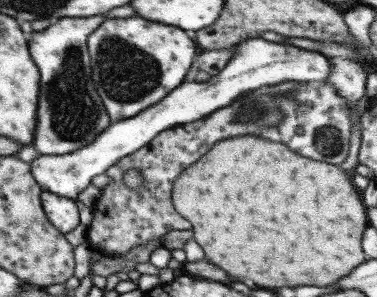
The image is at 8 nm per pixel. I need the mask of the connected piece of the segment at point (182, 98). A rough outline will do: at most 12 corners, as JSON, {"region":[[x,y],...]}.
{"region":[[261,37],[204,82],[184,82],[64,155],[30,162],[74,200],[159,132],[259,87],[325,80],[327,57]]}

